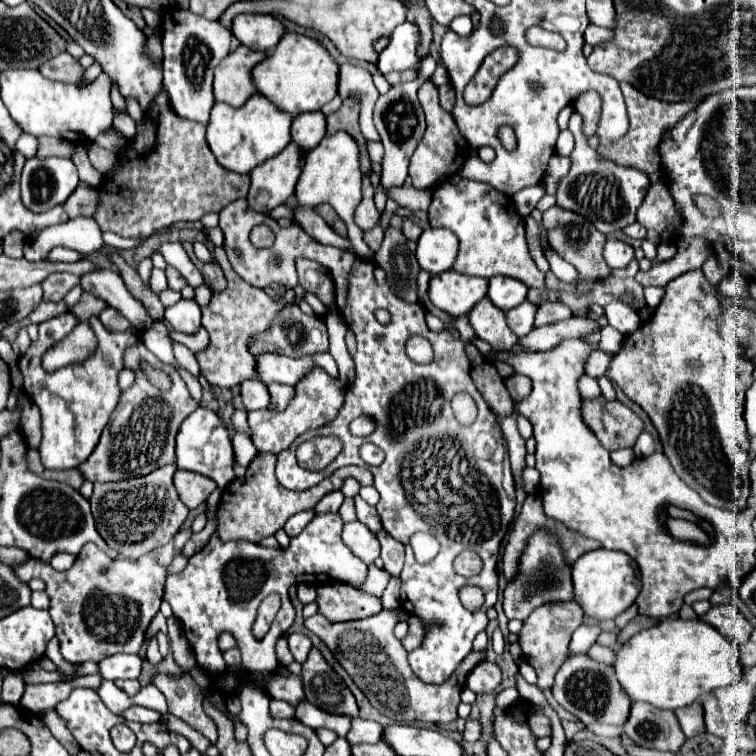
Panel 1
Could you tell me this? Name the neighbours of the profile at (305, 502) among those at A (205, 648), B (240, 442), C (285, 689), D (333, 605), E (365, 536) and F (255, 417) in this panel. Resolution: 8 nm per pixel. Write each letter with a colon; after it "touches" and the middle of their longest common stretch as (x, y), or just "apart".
A: touches (234, 540)
B: touches (252, 459)
C: apart
D: apart
E: apart
F: touches (268, 453)

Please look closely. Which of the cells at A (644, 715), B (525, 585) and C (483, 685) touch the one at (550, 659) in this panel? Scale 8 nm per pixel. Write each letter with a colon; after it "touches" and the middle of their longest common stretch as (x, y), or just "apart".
A: apart
B: touches (545, 604)
C: apart

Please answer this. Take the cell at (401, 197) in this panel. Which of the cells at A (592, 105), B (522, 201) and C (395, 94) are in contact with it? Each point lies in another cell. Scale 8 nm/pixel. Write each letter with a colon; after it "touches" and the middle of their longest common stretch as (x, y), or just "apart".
A: apart
B: apart
C: touches (395, 186)

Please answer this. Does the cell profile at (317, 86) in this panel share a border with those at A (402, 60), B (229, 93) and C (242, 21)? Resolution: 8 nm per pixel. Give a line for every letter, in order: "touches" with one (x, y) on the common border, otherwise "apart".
A: apart
B: touches (252, 71)
C: touches (278, 43)

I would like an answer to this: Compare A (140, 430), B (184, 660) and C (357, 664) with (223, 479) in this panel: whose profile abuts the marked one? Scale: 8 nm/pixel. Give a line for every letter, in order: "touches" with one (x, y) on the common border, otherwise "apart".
A: touches (178, 431)
B: apart
C: apart

